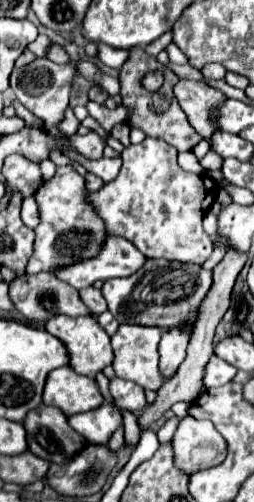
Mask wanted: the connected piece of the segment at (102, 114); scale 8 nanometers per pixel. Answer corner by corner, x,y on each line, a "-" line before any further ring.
87,102
87,110
89,110
89,114
101,124
101,128
105,130
105,132
111,132
111,128
113,128
117,123
126,122
127,118
129,118
129,108
126,106
119,106
117,110
109,110
107,106
103,106
103,104
95,104
95,102

